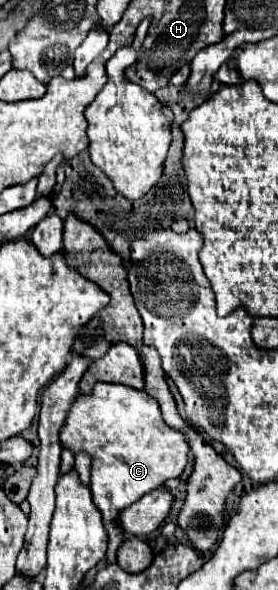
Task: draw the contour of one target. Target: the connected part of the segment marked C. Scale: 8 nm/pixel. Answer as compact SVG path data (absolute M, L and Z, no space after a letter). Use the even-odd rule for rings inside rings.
M96 383L90 395L78 395L76 403L72 405L68 413L68 421L64 429L60 431L60 441L64 447L68 447L72 453L88 453L92 457L92 471L90 471L90 491L94 497L94 505L100 509L104 517L104 527L108 531L108 555L106 563L116 563L116 549L120 547L120 541L124 539L124 531L120 531L120 525L116 523L118 513L138 501L142 495L150 493L152 489L158 489L174 475L182 475L188 465L188 451L190 445L186 441L186 435L168 427L162 419L158 401L150 397L146 391L138 391L126 385L116 383Z

